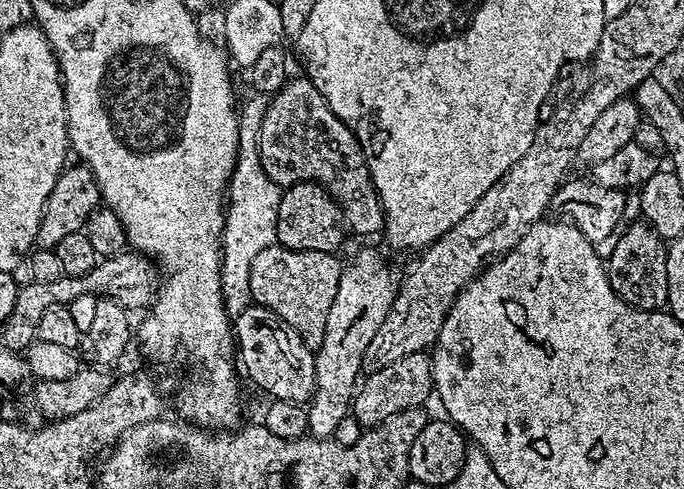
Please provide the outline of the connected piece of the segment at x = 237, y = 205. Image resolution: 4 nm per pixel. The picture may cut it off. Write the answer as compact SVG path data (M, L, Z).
M253 93L240 110L240 150L236 159L236 169L226 193L226 215L222 233L222 287L229 317L235 318L242 310L251 308L254 301L250 288L250 268L254 258L262 250L277 243L278 210L282 189L266 174L260 157L260 135L269 97L265 93Z

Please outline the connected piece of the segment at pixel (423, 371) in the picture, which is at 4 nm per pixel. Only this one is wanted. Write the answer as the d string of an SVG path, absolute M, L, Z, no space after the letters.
M428 352L406 354L406 358L398 358L398 362L390 362L390 366L382 366L382 370L363 377L352 401L351 415L365 429L375 428L402 410L427 405L428 395L431 397L433 392L431 355Z

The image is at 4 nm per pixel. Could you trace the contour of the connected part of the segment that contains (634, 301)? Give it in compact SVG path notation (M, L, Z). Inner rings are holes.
M646 222L639 223L630 225L628 229L625 227L615 237L616 245L613 246L612 253L606 256L608 281L612 289L630 306L647 312L659 312L668 303L668 249L666 241L650 225Z

